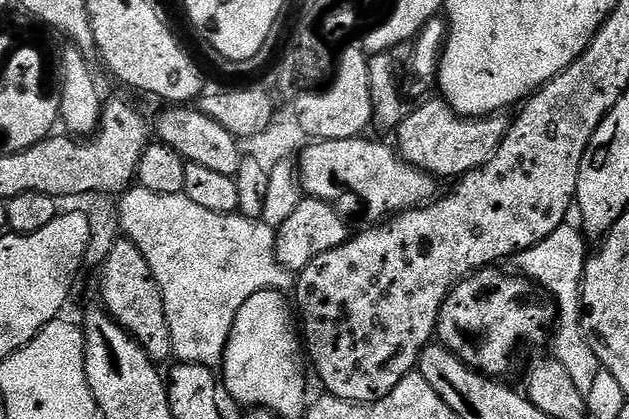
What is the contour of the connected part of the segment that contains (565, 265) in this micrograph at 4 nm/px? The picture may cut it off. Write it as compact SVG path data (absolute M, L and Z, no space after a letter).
M568 222L557 226L545 242L537 242L537 246L529 246L529 250L519 253L514 257L513 264L516 264L518 271L526 276L532 284L538 286L553 301L557 309L557 323L553 328L553 340L555 336L555 352L553 359L565 366L573 386L582 396L590 397L595 383L601 377L601 365L597 354L589 346L589 342L583 336L583 271L587 265L589 255L588 237L584 235L574 223Z

